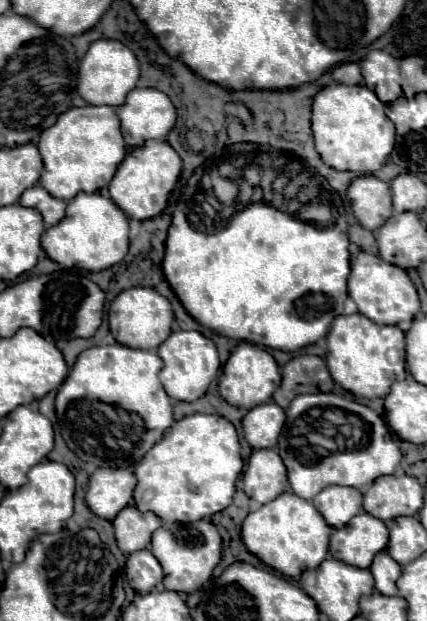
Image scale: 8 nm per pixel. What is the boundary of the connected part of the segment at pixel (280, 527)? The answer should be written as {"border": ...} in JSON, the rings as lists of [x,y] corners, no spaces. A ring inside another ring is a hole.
{"border":[[[284,492],[270,504],[264,504],[246,516],[242,522],[242,542],[248,552],[258,556],[266,566],[282,572],[284,576],[298,578],[304,570],[318,568],[326,558],[330,530],[332,528],[322,520],[322,514],[308,500]]]}

